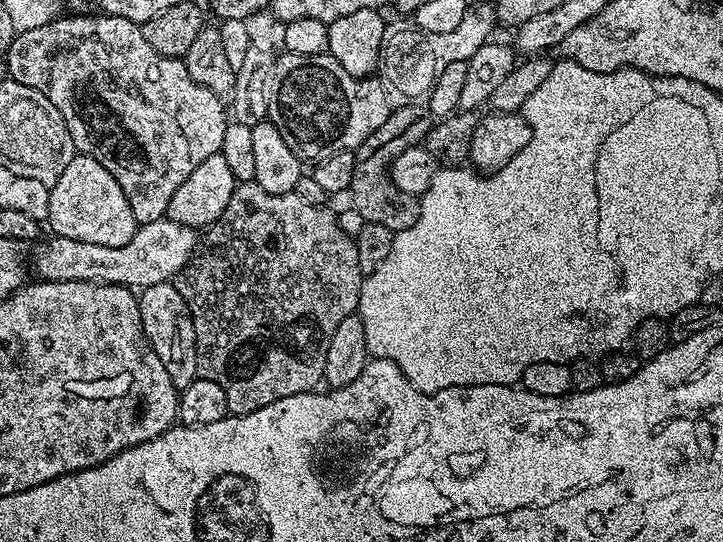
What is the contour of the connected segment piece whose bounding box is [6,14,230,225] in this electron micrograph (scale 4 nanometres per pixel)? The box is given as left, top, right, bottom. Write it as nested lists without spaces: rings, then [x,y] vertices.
[[[107,14],[64,15],[57,15],[55,20],[46,22],[46,26],[34,26],[34,30],[16,33],[6,53],[7,75],[11,79],[22,82],[22,86],[30,86],[34,90],[46,94],[46,98],[50,98],[50,102],[54,102],[54,106],[58,106],[58,114],[62,114],[62,118],[66,122],[66,130],[70,130],[70,138],[74,142],[77,153],[102,162],[102,166],[106,166],[106,170],[110,170],[110,174],[114,174],[114,182],[118,182],[118,186],[122,186],[122,194],[126,194],[126,202],[130,202],[130,210],[134,210],[137,225],[165,219],[168,215],[170,198],[174,196],[174,190],[178,190],[178,186],[182,186],[182,182],[186,182],[186,178],[190,178],[190,174],[201,162],[206,162],[206,158],[219,153],[222,138],[226,134],[226,126],[230,122],[225,101],[210,94],[210,90],[206,90],[206,86],[198,86],[198,82],[194,82],[194,78],[190,78],[190,70],[186,70],[183,59],[158,54],[158,50],[154,50],[154,46],[150,46],[150,42],[146,42],[143,27],[132,20]]]

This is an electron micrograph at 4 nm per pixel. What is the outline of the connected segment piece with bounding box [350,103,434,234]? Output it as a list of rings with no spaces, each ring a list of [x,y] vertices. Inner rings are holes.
[[[414,103],[409,108],[392,108],[386,122],[382,122],[382,126],[378,126],[378,130],[374,130],[374,134],[370,134],[370,138],[366,138],[366,142],[362,142],[359,148],[355,149],[350,204],[358,210],[358,214],[362,214],[364,221],[386,226],[386,230],[394,234],[414,226],[420,213],[419,199],[398,190],[398,186],[394,186],[386,173],[394,158],[402,154],[402,150],[417,147],[423,141],[433,123],[433,117],[419,103]]]

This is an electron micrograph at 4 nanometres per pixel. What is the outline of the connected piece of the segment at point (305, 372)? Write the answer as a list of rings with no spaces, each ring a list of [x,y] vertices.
[[[254,182],[237,183],[234,194],[230,194],[230,202],[226,205],[222,218],[215,220],[203,233],[202,247],[189,258],[184,269],[174,277],[178,294],[182,294],[182,298],[188,304],[194,326],[197,377],[218,382],[218,386],[222,386],[222,390],[226,393],[226,406],[233,416],[245,416],[254,410],[262,410],[262,406],[270,406],[270,402],[278,402],[278,398],[286,398],[290,394],[313,391],[323,381],[326,346],[330,346],[330,337],[334,335],[338,322],[353,315],[360,307],[360,288],[364,285],[364,277],[365,273],[361,272],[358,266],[355,239],[347,236],[342,230],[335,211],[332,213],[324,204],[310,206],[310,202],[302,202],[302,198],[298,198],[295,192],[266,194],[266,190],[262,190],[262,186]]]

